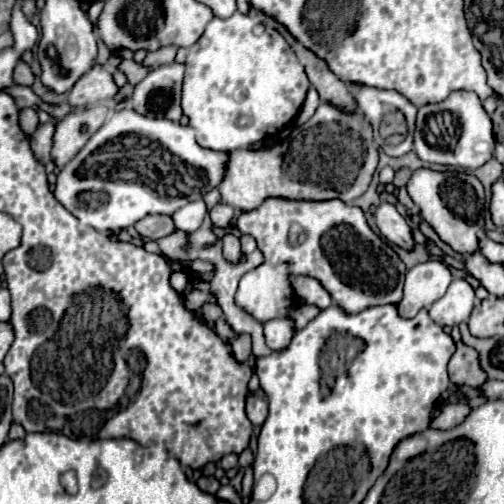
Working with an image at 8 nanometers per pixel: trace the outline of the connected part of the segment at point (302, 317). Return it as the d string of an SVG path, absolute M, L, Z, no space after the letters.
M300 304L296 308L292 308L292 318L296 322L296 328L302 330L310 320L314 320L318 316L320 308L318 306L310 306L310 304Z

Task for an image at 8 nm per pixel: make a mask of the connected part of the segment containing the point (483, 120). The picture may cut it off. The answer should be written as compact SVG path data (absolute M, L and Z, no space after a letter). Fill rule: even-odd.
M456 90L452 92L446 100L442 102L430 102L418 108L418 120L416 120L416 132L414 132L414 152L418 154L420 160L426 162L434 162L434 164L448 164L448 166L460 166L464 170L474 170L478 166L482 166L486 160L490 160L492 152L494 152L494 132L492 132L492 120L490 116L484 112L482 102L476 94L466 92L466 90ZM442 110L452 110L452 114L460 120L460 140L456 142L454 148L448 150L440 150L440 148L432 148L426 138L424 138L424 122L428 114L436 114Z

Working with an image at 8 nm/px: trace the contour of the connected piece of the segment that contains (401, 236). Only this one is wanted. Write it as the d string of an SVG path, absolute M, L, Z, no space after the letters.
M382 202L376 210L376 224L378 230L382 232L382 236L390 242L394 242L396 246L404 248L404 250L414 250L414 238L412 238L412 230L408 226L408 222L398 214L398 210L388 204Z

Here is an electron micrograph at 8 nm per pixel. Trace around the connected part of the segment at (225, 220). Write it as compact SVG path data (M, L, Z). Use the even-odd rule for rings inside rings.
M224 202L216 204L216 206L210 210L212 224L214 224L214 226L220 226L220 228L226 228L226 226L230 224L232 216L234 216L234 208L228 206L228 204L224 204Z

